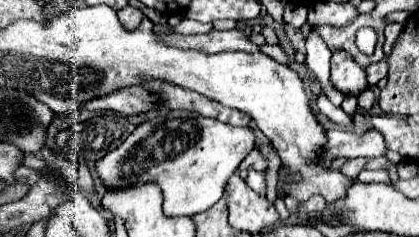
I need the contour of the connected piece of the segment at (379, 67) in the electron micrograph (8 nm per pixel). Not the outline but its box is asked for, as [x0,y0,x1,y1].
[366,59,388,85]

